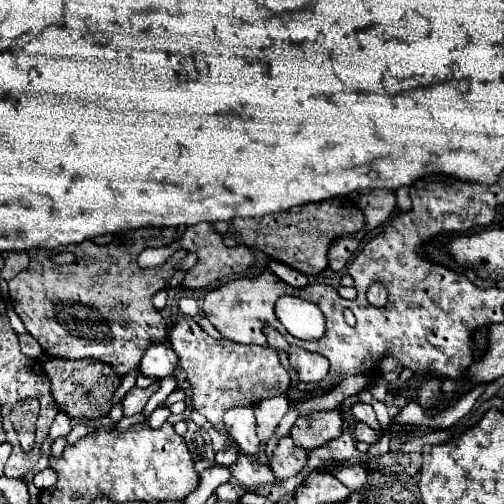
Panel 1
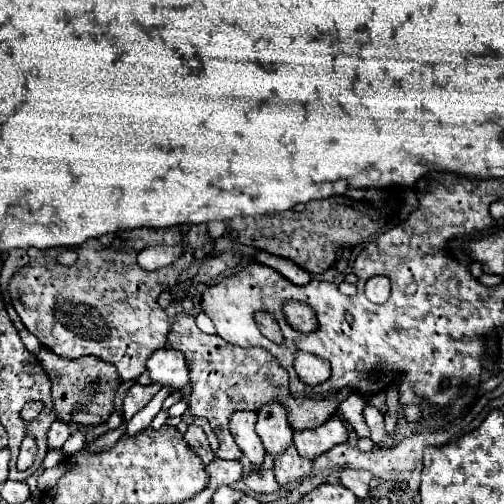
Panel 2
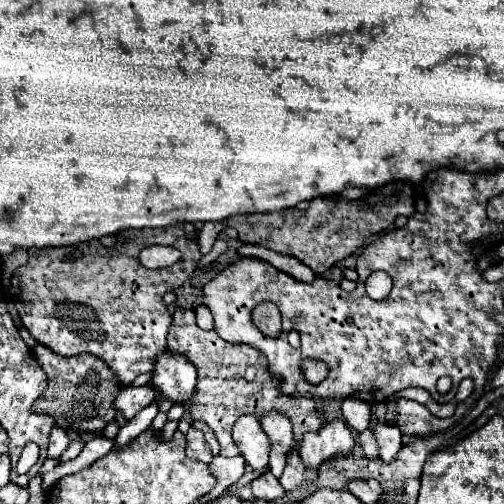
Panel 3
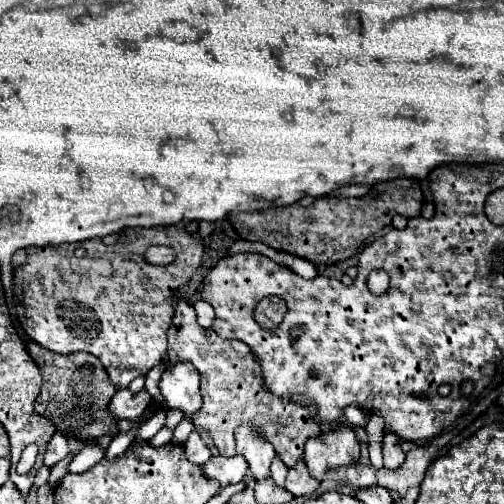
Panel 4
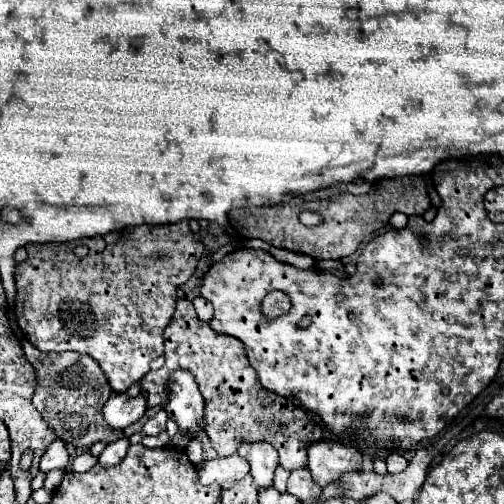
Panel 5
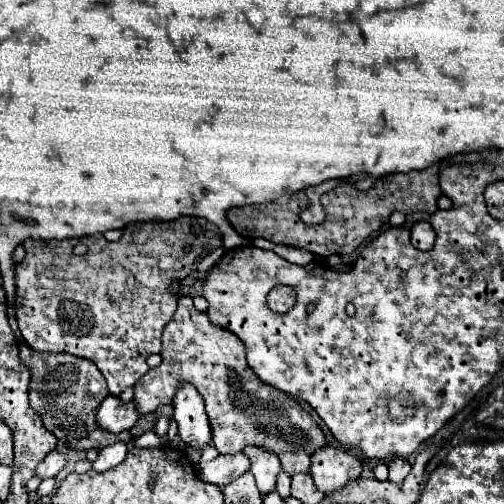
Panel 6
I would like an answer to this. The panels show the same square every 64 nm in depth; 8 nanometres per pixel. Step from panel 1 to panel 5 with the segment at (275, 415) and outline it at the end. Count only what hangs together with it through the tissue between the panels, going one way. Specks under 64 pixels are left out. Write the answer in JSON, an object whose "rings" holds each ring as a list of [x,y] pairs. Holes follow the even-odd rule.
{"rings":[[[278,466],[276,468],[276,474],[274,474],[274,488],[278,490],[278,492],[286,492],[286,482],[288,482],[288,476],[290,476],[290,472],[288,470],[284,470],[282,466]]]}

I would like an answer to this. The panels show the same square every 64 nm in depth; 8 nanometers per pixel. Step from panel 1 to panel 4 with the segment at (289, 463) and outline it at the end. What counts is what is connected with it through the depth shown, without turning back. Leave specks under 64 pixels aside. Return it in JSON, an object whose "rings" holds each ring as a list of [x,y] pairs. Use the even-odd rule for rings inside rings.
{"rings":[[[300,460],[294,468],[288,470],[284,488],[288,492],[292,492],[294,496],[312,496],[318,490],[318,482],[308,474],[308,468],[306,468],[304,460]]]}

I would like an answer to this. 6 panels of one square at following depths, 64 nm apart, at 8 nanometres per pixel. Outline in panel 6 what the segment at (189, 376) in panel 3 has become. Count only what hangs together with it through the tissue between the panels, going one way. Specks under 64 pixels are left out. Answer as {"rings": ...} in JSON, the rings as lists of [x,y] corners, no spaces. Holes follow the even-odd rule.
{"rings":[[[184,384],[174,396],[174,420],[178,424],[180,438],[200,452],[212,444],[212,426],[204,410],[204,400],[198,390]]]}

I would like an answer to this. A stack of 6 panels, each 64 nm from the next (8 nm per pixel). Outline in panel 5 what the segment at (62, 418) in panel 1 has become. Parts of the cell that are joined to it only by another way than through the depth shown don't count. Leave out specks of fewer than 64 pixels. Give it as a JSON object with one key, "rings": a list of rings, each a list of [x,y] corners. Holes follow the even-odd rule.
{"rings":[[[54,440],[50,444],[50,448],[44,452],[42,460],[40,460],[40,472],[48,474],[48,472],[52,472],[56,468],[66,468],[68,460],[70,458],[68,458],[68,452],[64,448],[64,442],[62,440]]]}

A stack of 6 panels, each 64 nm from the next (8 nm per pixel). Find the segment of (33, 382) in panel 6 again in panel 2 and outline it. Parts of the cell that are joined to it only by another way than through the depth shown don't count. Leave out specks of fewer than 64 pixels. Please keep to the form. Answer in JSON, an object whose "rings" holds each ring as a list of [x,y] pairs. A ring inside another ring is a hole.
{"rings":[[[44,346],[40,348],[36,358],[40,360],[46,374],[50,376],[52,402],[54,402],[54,412],[58,420],[64,420],[64,424],[76,424],[76,426],[98,426],[110,418],[110,414],[114,412],[116,390],[122,384],[112,364],[94,356],[82,356],[76,360],[62,358]]]}

